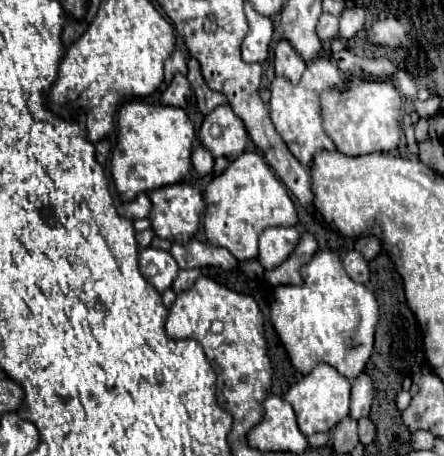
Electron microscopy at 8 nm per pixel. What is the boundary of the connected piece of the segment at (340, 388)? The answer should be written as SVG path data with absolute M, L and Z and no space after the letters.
M319 364L313 368L311 374L301 378L287 394L285 400L293 406L297 414L297 424L305 436L315 432L329 432L335 428L343 418L349 416L349 402L351 402L351 382L341 376L333 366Z

